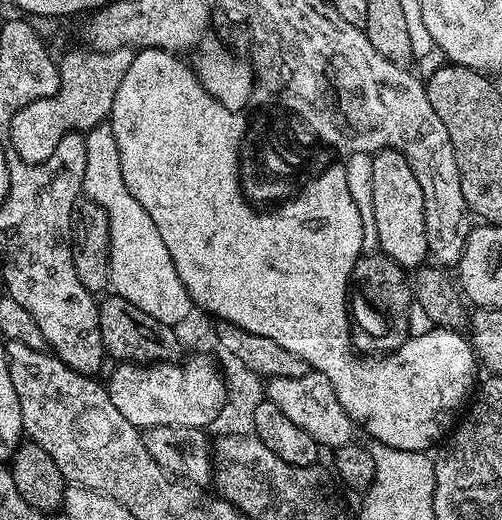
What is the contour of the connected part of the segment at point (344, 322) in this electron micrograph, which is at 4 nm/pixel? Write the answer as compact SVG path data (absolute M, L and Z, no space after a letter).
M167 49L137 50L132 65L128 67L128 71L124 71L124 80L116 90L116 99L112 103L108 124L112 127L112 135L116 135L116 147L120 147L120 171L124 171L124 183L128 191L132 191L132 199L136 199L136 203L140 203L140 207L144 207L144 211L152 215L152 223L156 223L156 231L160 231L160 239L164 239L164 247L168 247L168 255L172 255L176 275L180 275L180 283L184 283L195 306L199 310L203 309L204 312L211 313L218 321L232 323L252 335L264 335L268 339L273 339L275 343L280 343L288 351L292 351L292 355L300 355L300 359L304 359L304 363L313 372L322 373L329 379L336 391L336 399L340 399L340 407L344 407L344 411L355 426L362 428L363 425L366 428L367 438L404 451L421 452L429 450L431 448L429 445L437 446L447 436L448 431L455 428L463 412L464 405L458 401L464 400L466 396L469 398L475 388L476 354L473 345L461 332L430 327L427 328L427 333L415 332L407 337L400 348L393 349L390 353L359 355L352 340L352 318L348 312L348 286L352 281L354 264L364 253L362 248L364 227L360 219L360 211L357 210L356 203L353 202L346 186L348 175L345 164L327 165L322 176L317 177L293 199L279 204L275 208L278 209L275 213L257 213L254 210L257 208L246 200L242 187L238 184L238 150L242 148L242 139L246 136L247 118L242 118L243 114L239 110L224 107L224 103L208 95L208 91L204 91L204 87L198 82L198 76L193 68L187 62L185 65L182 60L181 56L169 53Z

